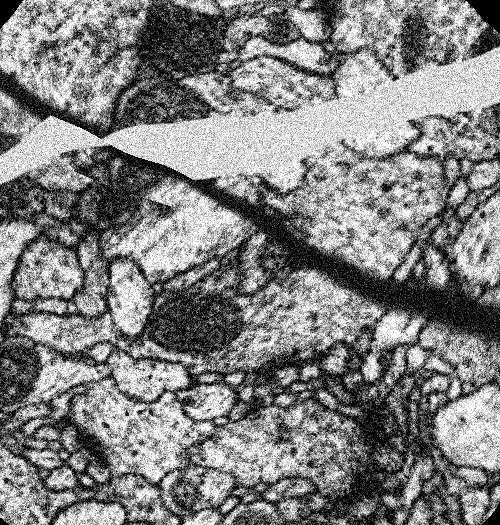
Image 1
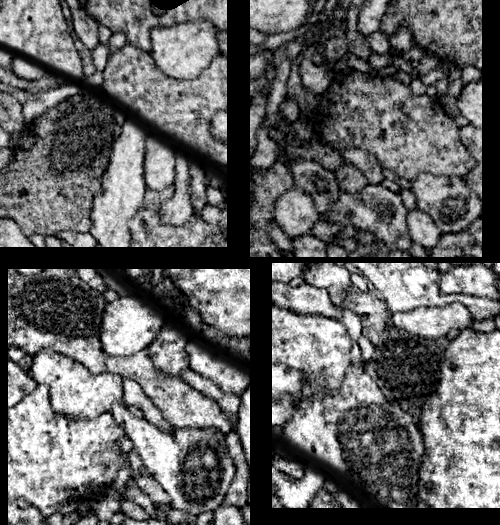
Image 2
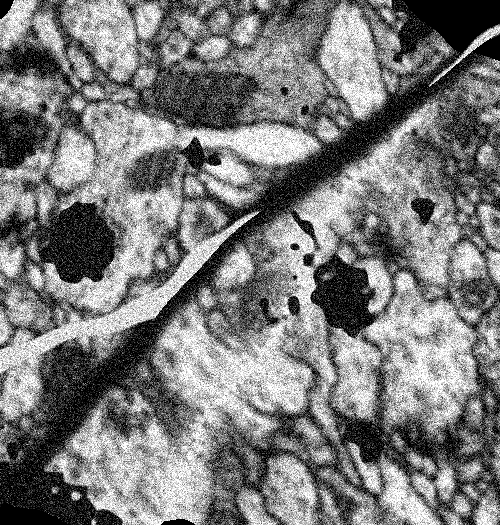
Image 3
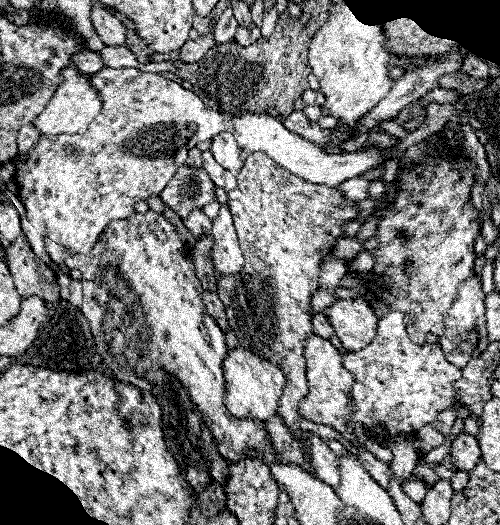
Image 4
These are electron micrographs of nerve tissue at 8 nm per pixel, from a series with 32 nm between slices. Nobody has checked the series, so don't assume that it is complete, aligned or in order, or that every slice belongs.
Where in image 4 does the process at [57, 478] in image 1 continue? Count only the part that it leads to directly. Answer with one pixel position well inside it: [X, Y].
[466, 454]

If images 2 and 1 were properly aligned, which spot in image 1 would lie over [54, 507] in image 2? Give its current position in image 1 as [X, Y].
[111, 466]

